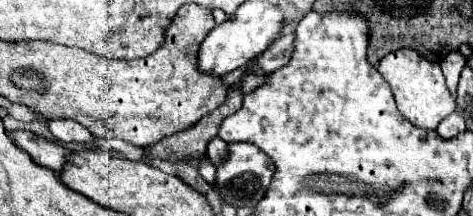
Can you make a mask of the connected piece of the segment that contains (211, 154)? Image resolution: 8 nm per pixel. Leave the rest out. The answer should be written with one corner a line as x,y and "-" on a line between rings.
213,138
213,142
209,142
209,146
207,146
207,158
209,158
209,162
213,166
219,166
219,164
225,162
225,158
227,158
227,146
229,144
225,140
221,140
221,138

